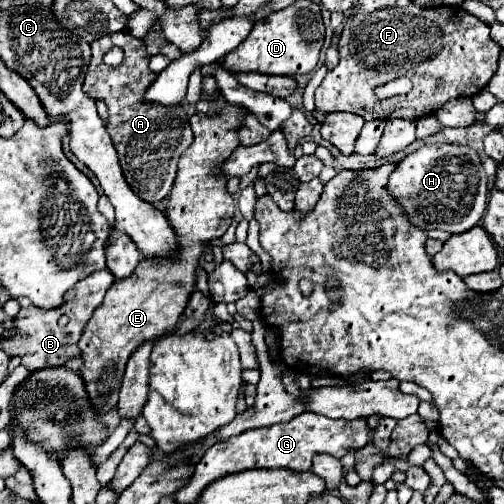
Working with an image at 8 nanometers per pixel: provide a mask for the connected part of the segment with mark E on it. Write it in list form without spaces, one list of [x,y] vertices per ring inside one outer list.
[[[225,104],[217,116],[207,116],[195,112],[191,116],[193,144],[179,158],[177,178],[167,200],[167,220],[175,228],[179,240],[179,260],[141,260],[133,276],[127,280],[115,280],[107,290],[103,304],[95,310],[87,322],[83,336],[79,340],[79,350],[83,366],[79,376],[85,382],[91,406],[97,416],[113,410],[117,404],[117,394],[121,388],[123,372],[131,354],[145,342],[157,340],[169,334],[179,320],[197,282],[197,268],[201,258],[201,246],[211,240],[219,240],[235,212],[233,196],[227,192],[227,178],[221,170],[223,162],[239,146],[239,124],[243,124],[245,108],[235,104]]]

